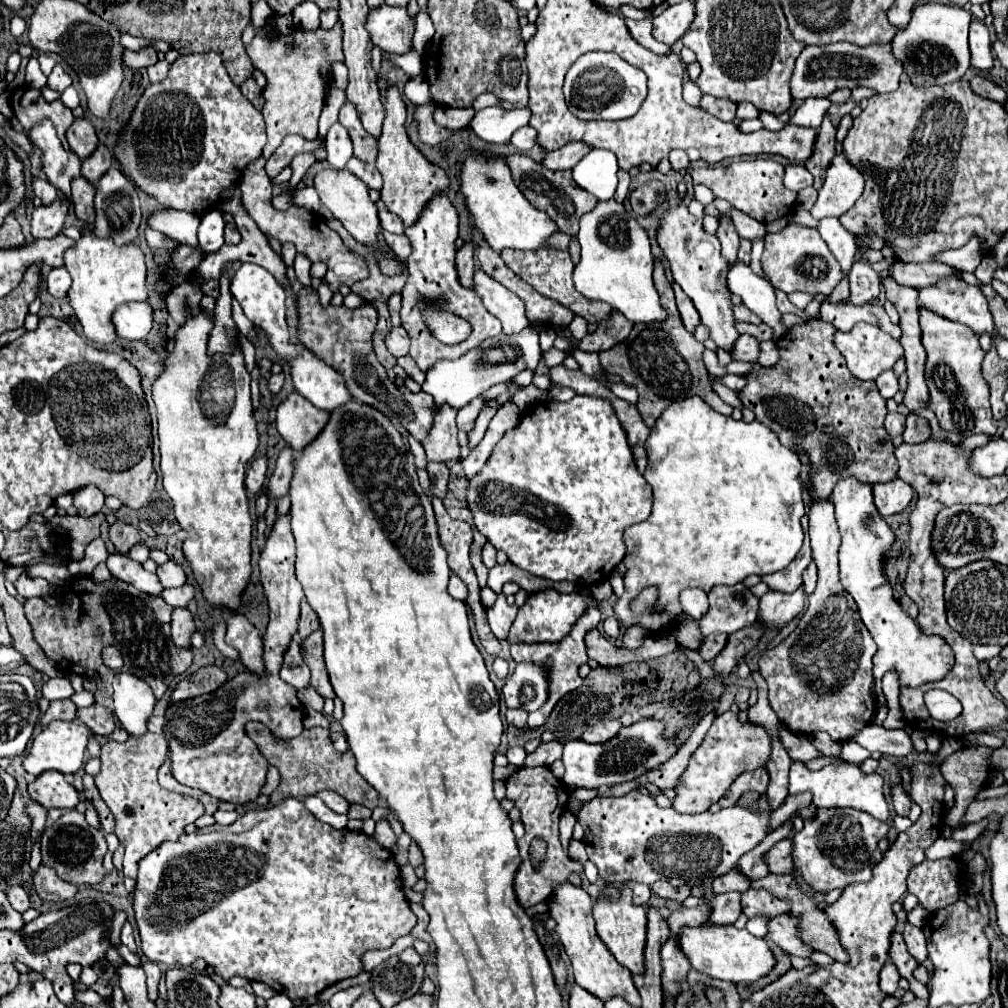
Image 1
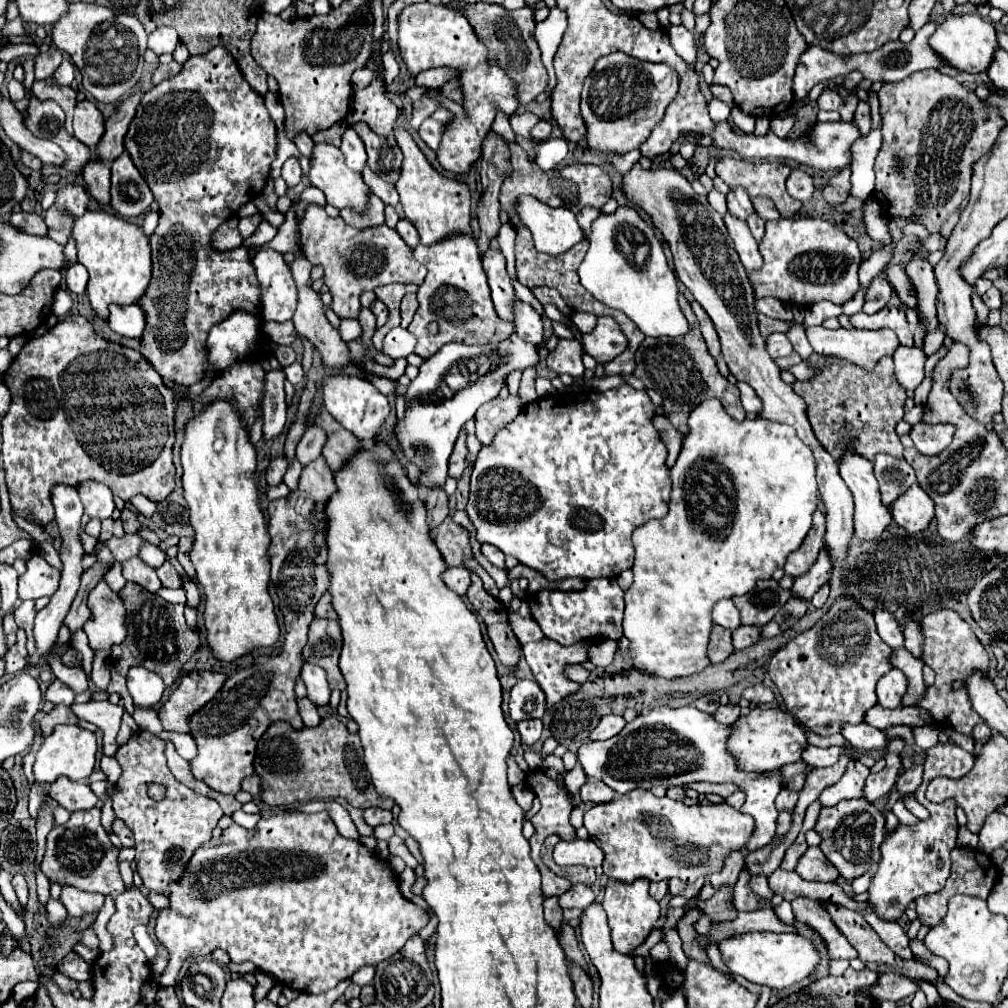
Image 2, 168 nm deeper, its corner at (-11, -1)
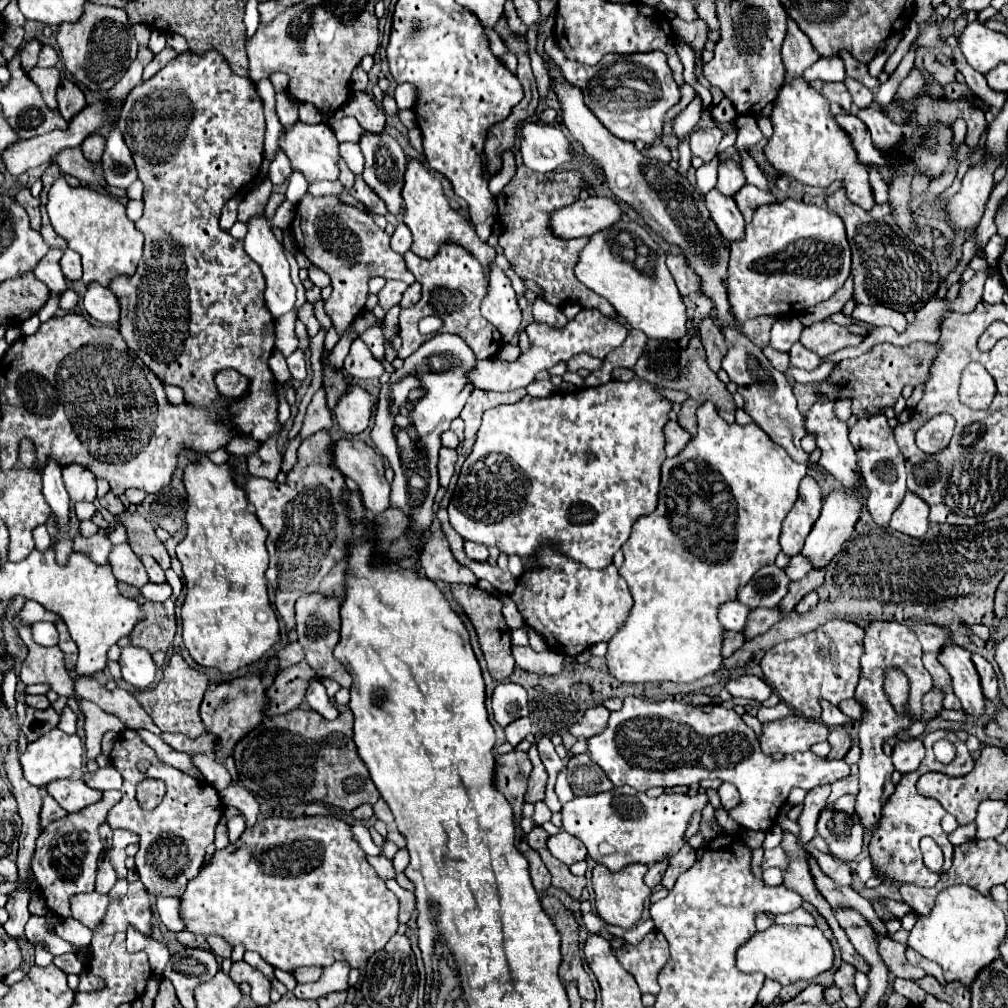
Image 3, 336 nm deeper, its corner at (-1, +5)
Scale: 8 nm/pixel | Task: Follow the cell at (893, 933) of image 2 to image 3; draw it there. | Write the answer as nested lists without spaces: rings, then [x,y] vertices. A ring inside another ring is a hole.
[[[808,854],[808,866],[810,866],[810,874],[812,874],[812,878],[814,878],[816,890],[830,902],[832,908],[836,908],[836,906],[854,908],[856,912],[860,912],[860,914],[872,924],[872,928],[874,928],[876,932],[880,932],[880,934],[886,932],[884,922],[876,916],[872,904],[870,904],[866,898],[862,898],[862,896],[860,896],[858,892],[854,892],[850,886],[840,886],[840,884],[836,884],[834,880],[830,880],[830,878],[818,868],[816,860],[814,860],[810,854]]]

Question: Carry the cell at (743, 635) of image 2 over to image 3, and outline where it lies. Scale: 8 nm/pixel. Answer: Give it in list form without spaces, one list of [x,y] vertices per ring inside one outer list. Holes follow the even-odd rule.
[[[754,608],[748,616],[748,624],[746,624],[746,638],[754,638],[754,636],[760,636],[764,632],[768,632],[778,620],[782,620],[782,612],[780,608]]]

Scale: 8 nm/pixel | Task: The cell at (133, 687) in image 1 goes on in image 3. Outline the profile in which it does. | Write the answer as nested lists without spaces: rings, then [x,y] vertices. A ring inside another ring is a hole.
[[[138,646],[122,648],[120,666],[124,680],[140,690],[148,688],[156,676],[156,664],[146,648],[138,648]]]

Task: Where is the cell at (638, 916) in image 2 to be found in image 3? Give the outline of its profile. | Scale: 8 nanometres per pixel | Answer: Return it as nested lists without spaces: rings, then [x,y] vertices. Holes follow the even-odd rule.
[[[596,864],[592,868],[592,886],[596,892],[596,910],[598,910],[598,916],[606,924],[618,924],[622,928],[632,928],[638,924],[642,910],[644,910],[644,900],[652,892],[642,880],[646,870],[648,868],[642,864],[632,864],[630,868],[622,868],[622,872],[610,872],[602,864]]]

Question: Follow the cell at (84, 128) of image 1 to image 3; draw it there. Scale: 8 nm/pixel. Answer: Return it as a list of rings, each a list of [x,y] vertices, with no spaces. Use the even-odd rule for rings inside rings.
[[[68,78],[60,80],[58,92],[56,92],[56,102],[58,102],[58,112],[62,114],[62,118],[66,122],[70,118],[74,118],[86,106],[82,90],[74,82],[70,82]]]

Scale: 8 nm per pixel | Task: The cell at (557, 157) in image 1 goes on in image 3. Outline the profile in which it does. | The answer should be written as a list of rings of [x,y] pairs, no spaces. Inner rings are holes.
[[[554,36],[546,40],[544,50],[562,68],[566,80],[574,86],[580,86],[586,106],[614,136],[628,142],[642,140],[644,144],[652,144],[662,136],[666,112],[680,102],[680,88],[674,84],[664,52],[654,50],[644,54],[606,54],[596,66],[586,66],[566,58]]]

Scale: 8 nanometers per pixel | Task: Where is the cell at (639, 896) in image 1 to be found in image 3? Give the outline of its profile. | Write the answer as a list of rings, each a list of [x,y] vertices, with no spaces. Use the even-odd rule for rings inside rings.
[[[666,858],[666,860],[660,860],[658,864],[652,864],[652,866],[648,868],[646,876],[644,876],[644,882],[646,882],[650,888],[656,888],[656,886],[660,884],[666,868],[668,868],[668,858]]]

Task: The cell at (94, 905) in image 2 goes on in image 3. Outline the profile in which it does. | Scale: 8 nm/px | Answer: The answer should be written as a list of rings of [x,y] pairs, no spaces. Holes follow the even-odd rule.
[[[98,892],[72,896],[72,900],[70,900],[72,916],[74,916],[78,922],[82,922],[86,928],[98,930],[98,926],[100,926],[102,920],[104,920],[108,902],[110,902],[110,896],[104,896],[104,894],[98,894]]]

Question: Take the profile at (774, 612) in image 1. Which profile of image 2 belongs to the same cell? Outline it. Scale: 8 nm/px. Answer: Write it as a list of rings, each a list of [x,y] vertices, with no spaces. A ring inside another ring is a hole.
[[[822,550],[820,556],[818,556],[818,560],[816,560],[816,564],[804,576],[800,576],[800,578],[794,580],[794,584],[790,588],[790,594],[794,598],[804,598],[806,602],[810,602],[812,596],[818,592],[818,588],[822,584],[826,584],[826,580],[830,578],[830,574],[832,574],[832,562],[828,560],[826,550]]]

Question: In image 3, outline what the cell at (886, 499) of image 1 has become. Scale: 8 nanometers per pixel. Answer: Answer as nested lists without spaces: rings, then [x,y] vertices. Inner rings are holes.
[[[908,492],[902,504],[892,514],[890,526],[906,536],[922,540],[928,532],[928,504],[916,494]]]

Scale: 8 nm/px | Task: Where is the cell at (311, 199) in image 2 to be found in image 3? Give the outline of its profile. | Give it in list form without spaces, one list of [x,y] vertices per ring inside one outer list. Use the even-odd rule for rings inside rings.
[[[336,180],[336,182],[312,182],[308,194],[312,194],[312,196],[326,196],[326,194],[340,194],[342,190],[344,188],[342,188],[340,180]]]

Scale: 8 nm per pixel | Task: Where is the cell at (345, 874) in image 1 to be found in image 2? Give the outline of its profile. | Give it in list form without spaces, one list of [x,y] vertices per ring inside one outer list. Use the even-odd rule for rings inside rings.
[[[284,810],[284,812],[276,812],[270,818],[262,818],[256,826],[258,826],[256,830],[244,830],[244,834],[240,838],[236,838],[234,842],[224,842],[222,838],[212,838],[210,842],[200,846],[200,850],[196,850],[196,854],[192,854],[180,882],[172,882],[170,894],[168,894],[168,906],[164,910],[160,910],[160,914],[156,918],[156,938],[170,954],[170,962],[168,962],[162,978],[158,980],[160,984],[174,984],[178,970],[182,968],[182,964],[188,958],[204,958],[212,950],[222,948],[228,952],[228,956],[234,964],[254,962],[258,970],[274,976],[282,986],[288,986],[292,990],[306,992],[306,994],[324,994],[326,990],[336,988],[336,984],[340,980],[350,978],[358,968],[362,968],[366,964],[378,964],[384,958],[390,958],[392,954],[402,950],[406,940],[416,936],[420,932],[420,928],[424,928],[428,924],[430,916],[426,914],[426,910],[422,910],[414,902],[406,900],[404,894],[400,892],[400,880],[394,876],[390,864],[386,860],[382,860],[376,852],[370,852],[362,842],[344,838],[336,830],[334,822],[330,820],[330,816],[326,812],[306,814],[306,812]]]

